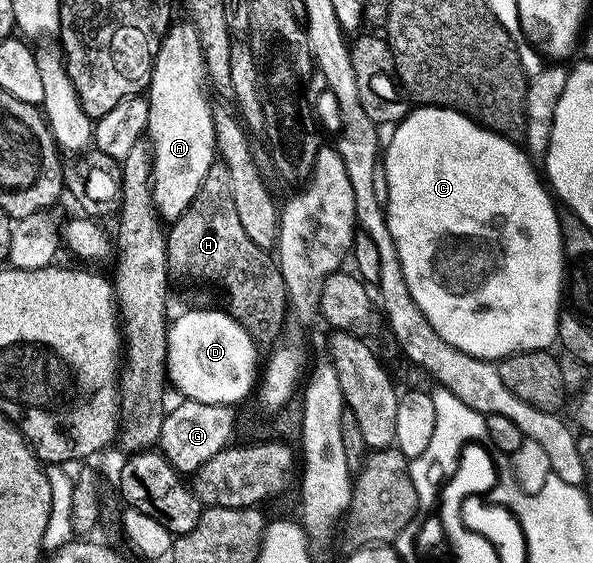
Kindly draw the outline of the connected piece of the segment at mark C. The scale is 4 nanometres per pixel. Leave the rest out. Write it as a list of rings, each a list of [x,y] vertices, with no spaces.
[[[425,107],[420,112],[417,121],[422,129],[421,142],[405,141],[401,145],[401,150],[386,148],[383,153],[387,187],[390,188],[387,212],[391,239],[395,239],[395,247],[399,251],[399,263],[403,267],[407,287],[411,287],[411,295],[415,303],[419,303],[419,311],[423,311],[423,315],[431,319],[431,327],[435,327],[435,331],[439,331],[439,335],[443,335],[443,339],[447,339],[451,347],[459,347],[459,351],[475,359],[500,363],[505,360],[506,351],[540,353],[553,347],[549,345],[556,346],[559,338],[555,319],[562,316],[561,297],[563,301],[563,290],[567,285],[565,240],[561,234],[563,217],[562,214],[557,214],[558,202],[551,196],[538,166],[530,160],[529,154],[520,144],[508,141],[506,137],[500,137],[497,133],[492,133],[490,129],[478,125],[476,121],[464,117],[463,114],[453,109]]]

